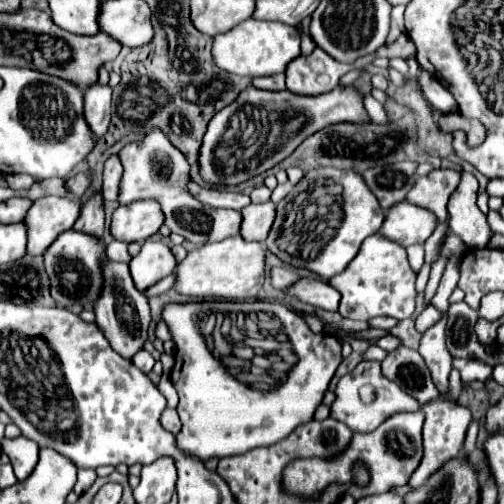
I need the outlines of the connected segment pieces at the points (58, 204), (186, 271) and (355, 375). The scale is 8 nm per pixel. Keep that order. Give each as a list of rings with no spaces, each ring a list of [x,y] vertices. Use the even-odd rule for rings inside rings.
[[[40,198],[28,212],[28,254],[44,254],[48,246],[74,226],[80,216],[80,200],[76,198]]]
[[[240,234],[216,244],[194,248],[176,268],[176,290],[194,300],[256,300],[264,284],[266,248],[262,242],[246,242]]]
[[[362,360],[350,374],[342,376],[334,394],[336,394],[336,400],[330,406],[330,418],[344,422],[352,432],[370,432],[376,426],[380,426],[384,418],[396,412],[412,412],[420,408],[416,398],[406,394],[392,380],[388,380],[380,370],[380,362],[374,362],[374,360]]]

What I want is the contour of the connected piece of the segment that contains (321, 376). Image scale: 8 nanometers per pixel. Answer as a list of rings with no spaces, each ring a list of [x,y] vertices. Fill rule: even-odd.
[[[258,300],[258,312],[266,312],[268,316],[276,318],[280,322],[280,330],[290,336],[290,346],[294,352],[294,364],[286,370],[286,362],[274,364],[274,368],[268,368],[268,374],[262,374],[264,370],[258,370],[252,360],[246,362],[240,356],[236,356],[236,348],[232,348],[232,358],[216,358],[212,350],[208,348],[206,336],[202,334],[198,320],[208,310],[214,310],[212,302],[184,302],[184,304],[166,304],[162,308],[162,320],[166,322],[172,340],[176,344],[176,362],[172,368],[172,384],[178,390],[180,402],[178,402],[178,416],[182,420],[182,430],[176,436],[180,442],[180,450],[192,450],[192,454],[200,454],[200,458],[208,460],[212,456],[224,458],[232,454],[244,454],[256,446],[270,446],[272,442],[280,442],[280,438],[286,438],[298,424],[304,424],[312,420],[314,410],[320,406],[324,392],[328,390],[328,384],[342,362],[342,344],[336,336],[328,332],[314,334],[306,322],[292,310],[286,308],[282,302],[266,302]],[[212,384],[214,394],[206,394],[208,386]]]

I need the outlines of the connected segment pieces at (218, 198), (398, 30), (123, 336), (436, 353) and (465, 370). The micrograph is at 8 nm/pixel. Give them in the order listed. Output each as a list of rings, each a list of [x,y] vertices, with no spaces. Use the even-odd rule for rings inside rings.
[[[188,180],[188,192],[196,198],[196,200],[200,200],[200,202],[204,202],[204,204],[208,204],[208,206],[212,206],[212,208],[236,208],[236,210],[242,210],[244,206],[248,206],[250,204],[250,196],[246,196],[246,194],[236,194],[236,192],[226,192],[226,190],[222,190],[222,188],[206,188],[206,186],[198,186],[196,182],[192,182],[192,180]]]
[[[397,5],[392,8],[390,31],[385,41],[385,44],[395,41],[402,34],[402,32],[403,33],[405,32],[404,26],[405,8],[406,6],[404,5]]]
[[[104,258],[102,262],[102,290],[98,300],[94,302],[94,314],[96,314],[96,324],[102,328],[104,336],[108,338],[110,346],[124,358],[132,358],[136,354],[148,336],[148,324],[150,324],[150,306],[146,296],[136,290],[128,264],[124,262],[112,262]]]
[[[442,318],[438,324],[434,324],[430,330],[424,332],[420,342],[420,356],[424,358],[432,374],[432,380],[442,396],[448,394],[448,374],[452,370],[452,356],[446,350],[444,338],[446,334],[444,334],[444,318]]]
[[[454,358],[454,366],[460,370],[464,382],[486,380],[492,374],[492,366],[488,366],[482,360],[476,360],[476,358]]]

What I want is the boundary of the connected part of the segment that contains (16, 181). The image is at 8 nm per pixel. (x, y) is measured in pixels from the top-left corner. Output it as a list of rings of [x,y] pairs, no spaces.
[[[8,174],[8,176],[6,176],[6,180],[8,180],[8,186],[10,186],[12,190],[30,188],[30,186],[32,186],[32,182],[34,182],[34,178],[32,178],[32,176],[28,176],[28,174]]]

